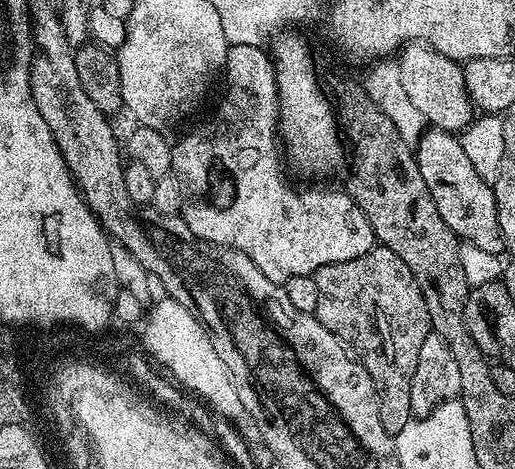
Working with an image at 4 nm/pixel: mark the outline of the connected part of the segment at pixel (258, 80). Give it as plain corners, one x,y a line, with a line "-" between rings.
252,47
249,54
251,60
243,56
226,65
227,97
216,110
215,117
174,141
169,157
170,171
183,191
181,215
185,226
205,242
245,254
265,278
282,285
297,274
310,276
321,266
361,258
361,254
369,254
369,250
376,247
377,241
373,226
369,226
369,218
346,190
303,188
298,192
287,181
283,160
279,157
281,136
275,62
262,47

